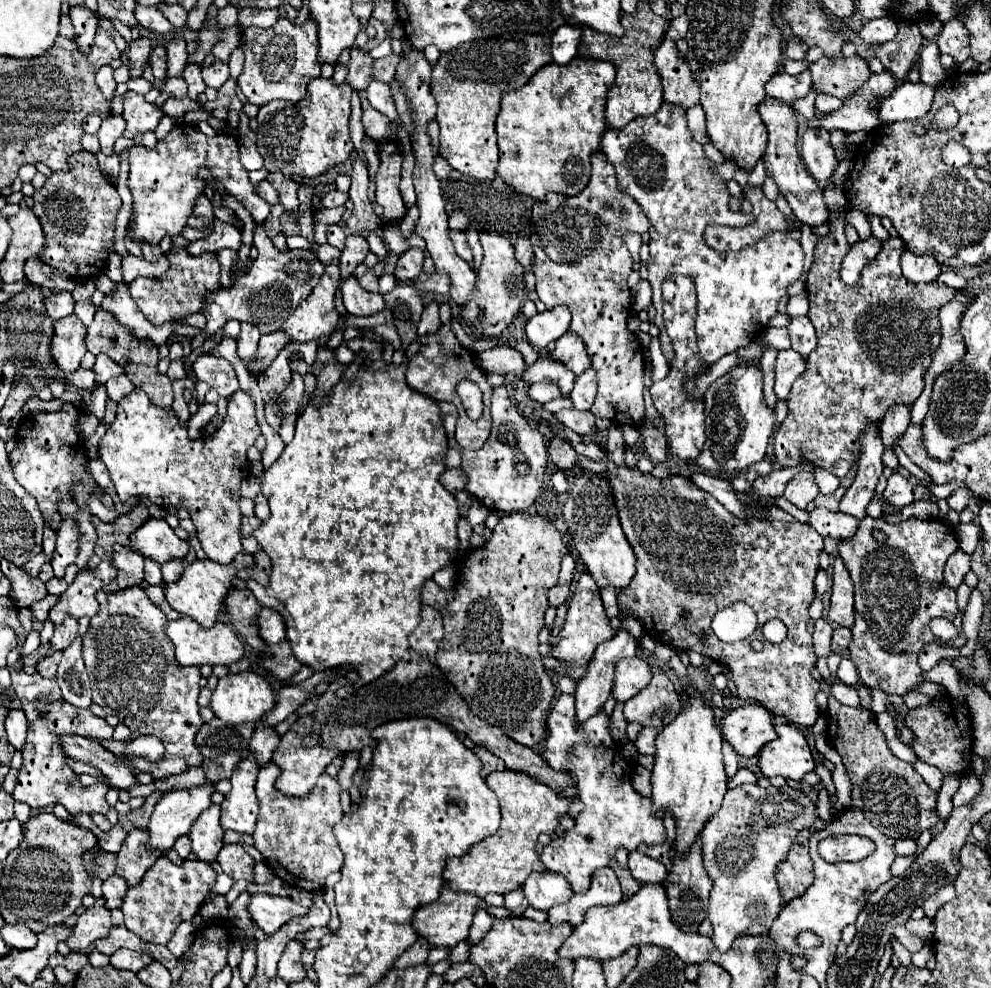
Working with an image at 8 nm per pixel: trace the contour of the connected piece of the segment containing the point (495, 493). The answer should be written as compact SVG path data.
M501 385L493 389L491 397L491 417L493 417L493 427L491 435L485 441L485 445L477 451L471 449L461 449L455 441L455 421L457 421L457 407L453 403L439 403L441 409L441 421L443 429L447 433L447 445L455 447L461 453L461 465L459 469L469 477L465 491L469 491L481 505L485 505L491 511L499 513L515 513L515 511L525 511L535 503L539 497L543 479L545 479L545 469L547 469L547 445L543 435L533 429L519 413L517 407L511 403L507 389Z

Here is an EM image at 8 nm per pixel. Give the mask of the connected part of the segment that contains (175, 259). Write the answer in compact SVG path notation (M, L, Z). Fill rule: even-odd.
M185 249L173 253L167 253L171 269L161 275L159 279L145 279L145 277L137 277L131 285L131 297L137 303L139 311L147 317L147 321L151 325L163 325L167 321L175 321L175 319L183 319L191 313L199 313L203 307L203 297L205 293L217 291L219 285L219 263L217 263L217 255L215 253L205 253L201 257L191 257Z

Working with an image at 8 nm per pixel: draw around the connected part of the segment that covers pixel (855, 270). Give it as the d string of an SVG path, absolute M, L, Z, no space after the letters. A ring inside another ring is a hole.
M869 237L867 241L857 241L851 251L845 255L843 259L843 267L841 267L841 279L845 279L847 285L855 285L859 281L859 273L861 269L873 261L877 257L877 253L881 251L881 241L875 237Z

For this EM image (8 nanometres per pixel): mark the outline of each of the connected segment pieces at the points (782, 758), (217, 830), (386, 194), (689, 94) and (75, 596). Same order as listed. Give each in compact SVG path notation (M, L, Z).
M791 723L777 725L777 739L761 747L757 757L757 767L763 777L781 775L785 779L801 781L805 773L815 769L807 739Z
M211 805L197 817L197 823L193 823L191 831L187 833L191 839L193 853L205 863L213 863L223 847L223 829L219 825L219 813L221 807Z
M381 143L381 167L375 175L375 201L381 205L381 221L383 225L395 223L403 219L405 205L399 193L399 179L401 179L401 153L397 143Z
M663 39L655 51L655 67L663 83L663 101L677 107L695 107L699 103L699 83L693 81L687 63L681 63L675 41Z
M101 561L95 569L81 571L67 591L59 597L57 605L49 611L49 621L53 625L63 623L63 617L93 617L99 611L95 593L115 577L115 567L109 561Z

